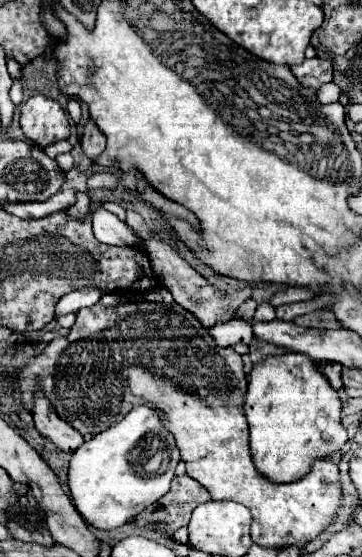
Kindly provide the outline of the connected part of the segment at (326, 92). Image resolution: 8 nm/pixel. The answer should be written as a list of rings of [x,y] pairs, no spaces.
[[[325,83],[325,85],[317,91],[317,101],[319,101],[321,105],[329,105],[329,103],[339,101],[339,95],[341,95],[341,89],[337,89],[335,83]]]

